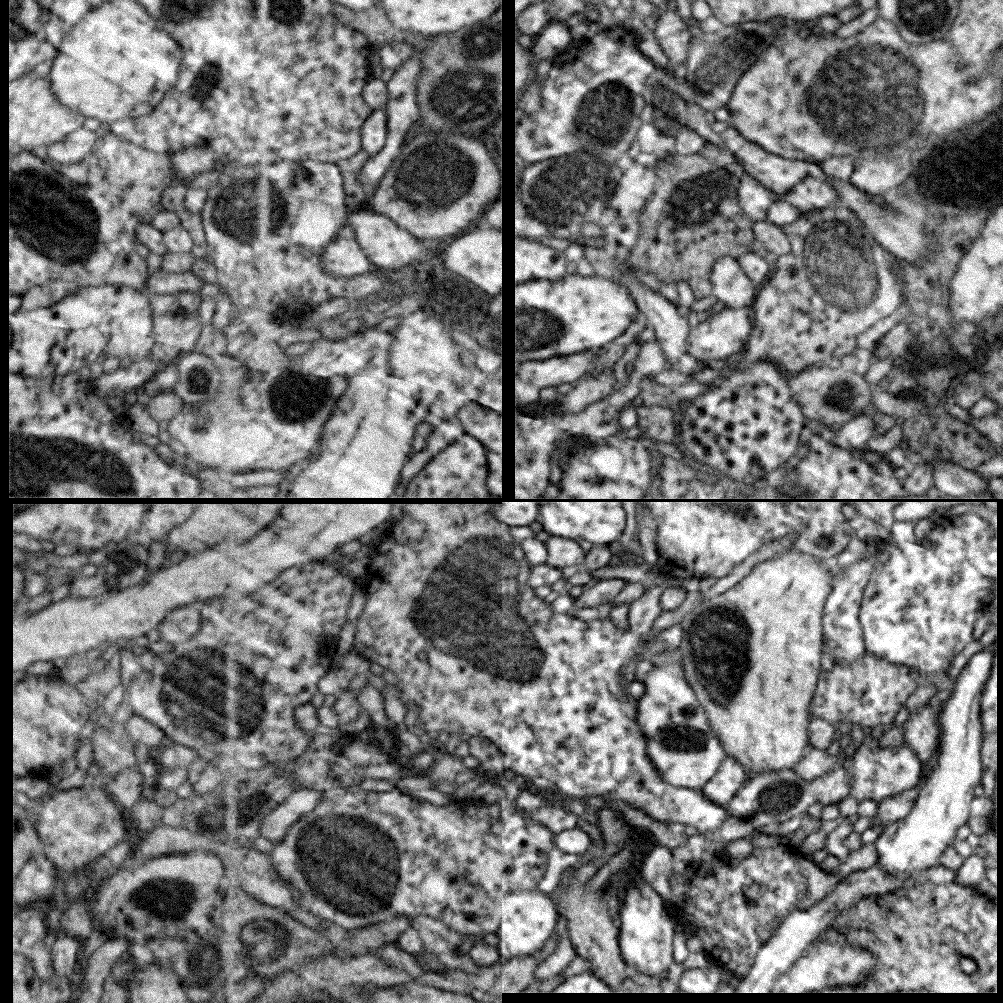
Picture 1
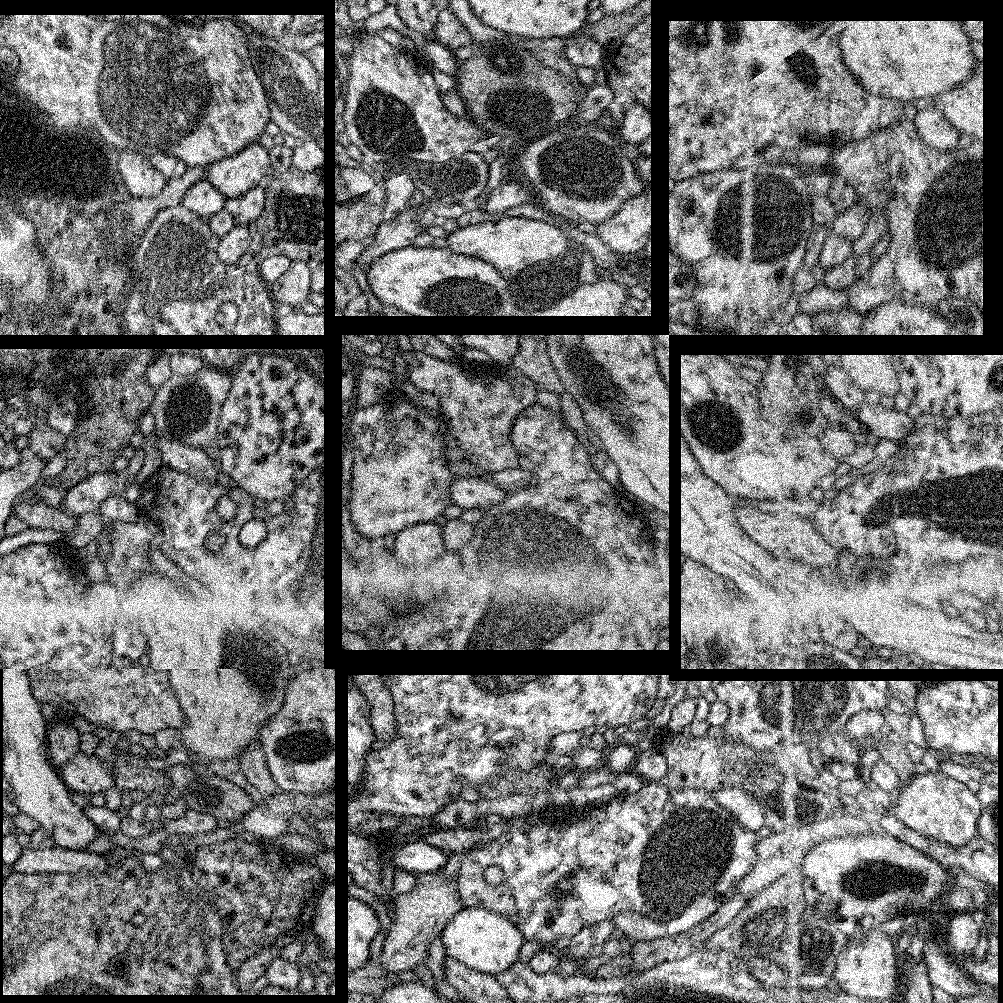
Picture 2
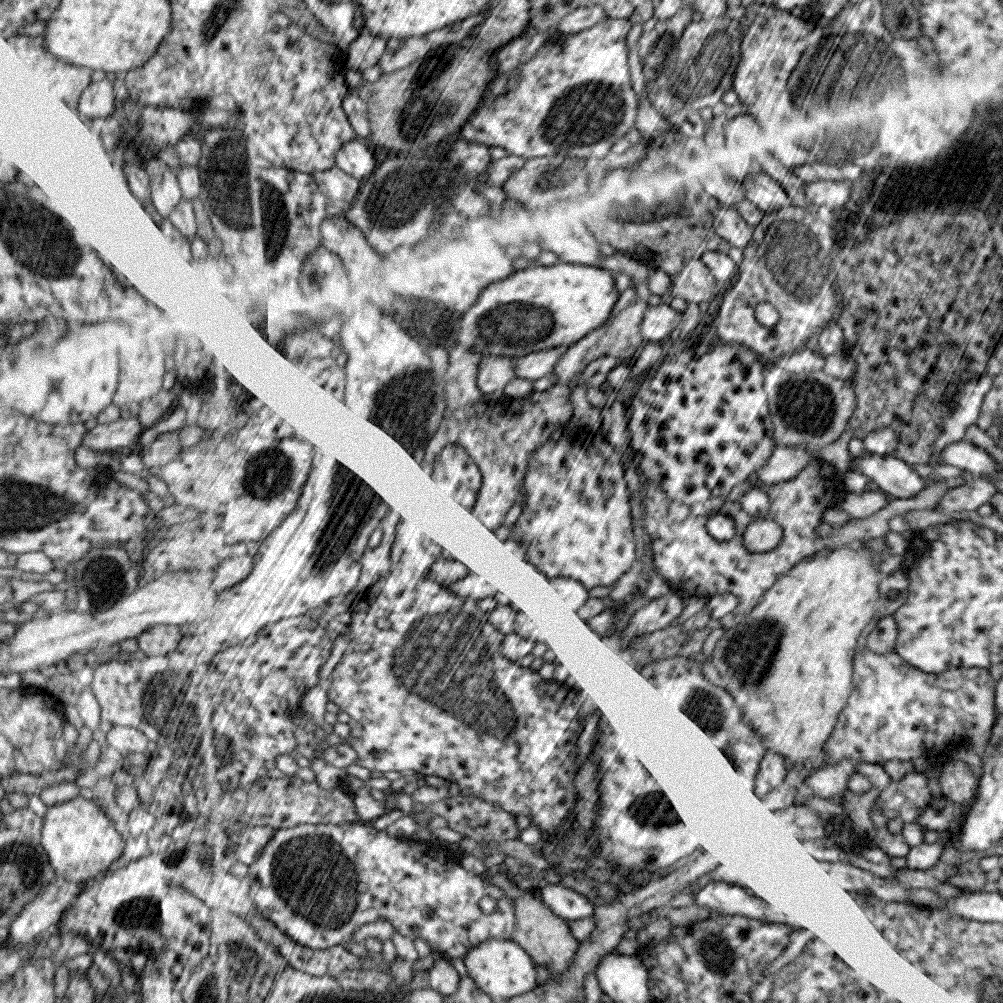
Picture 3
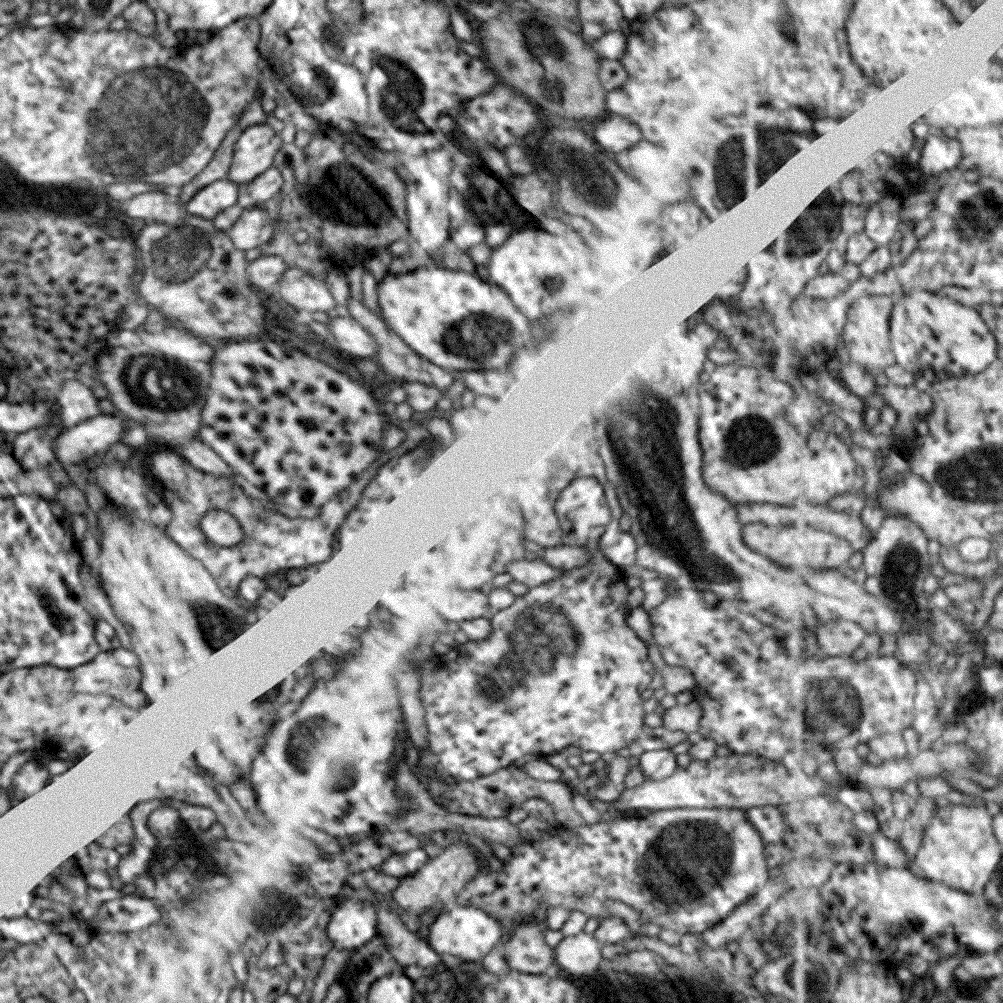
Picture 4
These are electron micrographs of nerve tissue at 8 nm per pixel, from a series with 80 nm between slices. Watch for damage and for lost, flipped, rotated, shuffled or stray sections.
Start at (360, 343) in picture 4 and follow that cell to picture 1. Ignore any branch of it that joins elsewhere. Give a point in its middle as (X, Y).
(719, 338)

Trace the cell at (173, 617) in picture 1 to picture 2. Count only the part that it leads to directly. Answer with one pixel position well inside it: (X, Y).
(839, 633)

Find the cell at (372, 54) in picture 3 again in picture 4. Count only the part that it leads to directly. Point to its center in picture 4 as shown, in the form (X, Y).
(600, 8)

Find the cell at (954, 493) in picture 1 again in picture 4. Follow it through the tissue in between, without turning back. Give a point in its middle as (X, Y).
(73, 445)

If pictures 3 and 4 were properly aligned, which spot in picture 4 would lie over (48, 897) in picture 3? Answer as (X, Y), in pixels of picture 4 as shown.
(998, 908)

